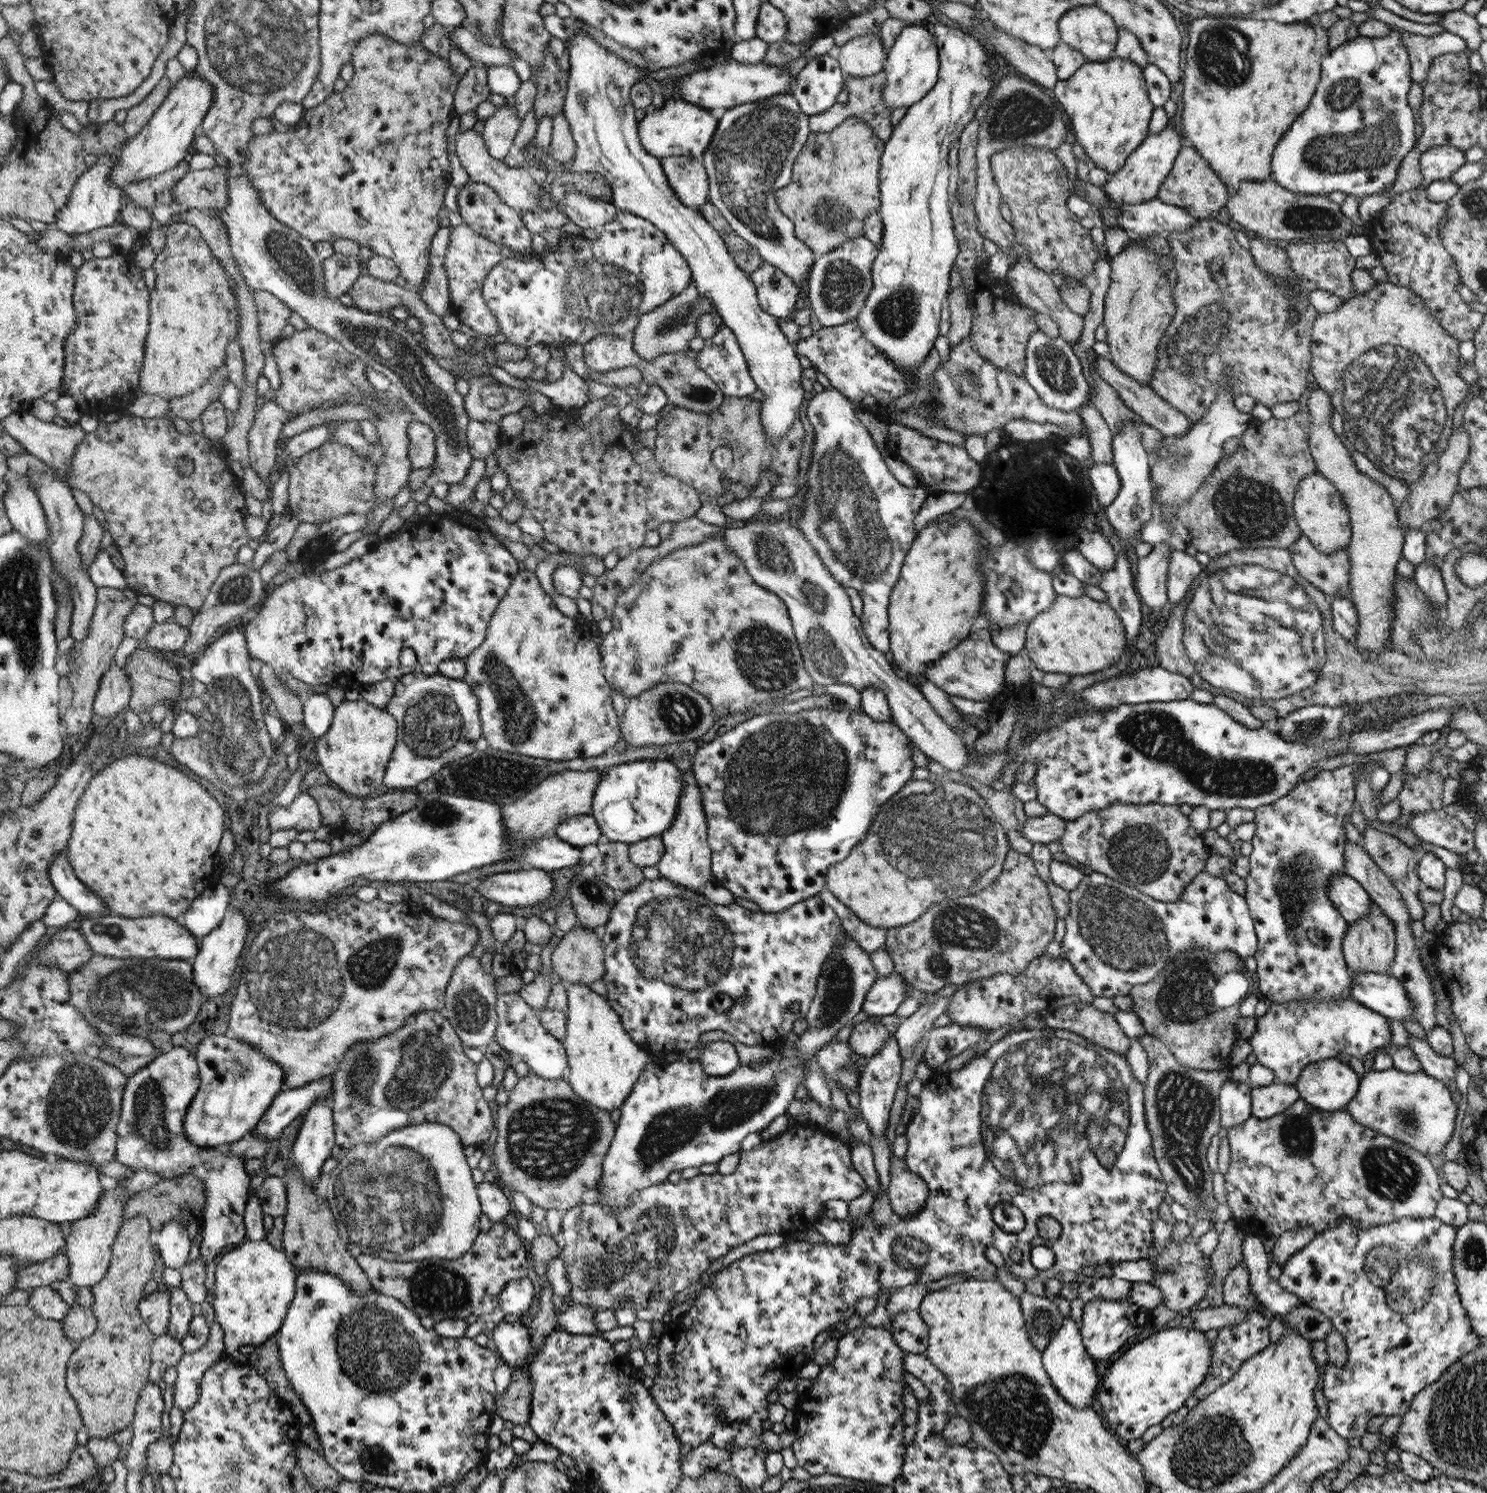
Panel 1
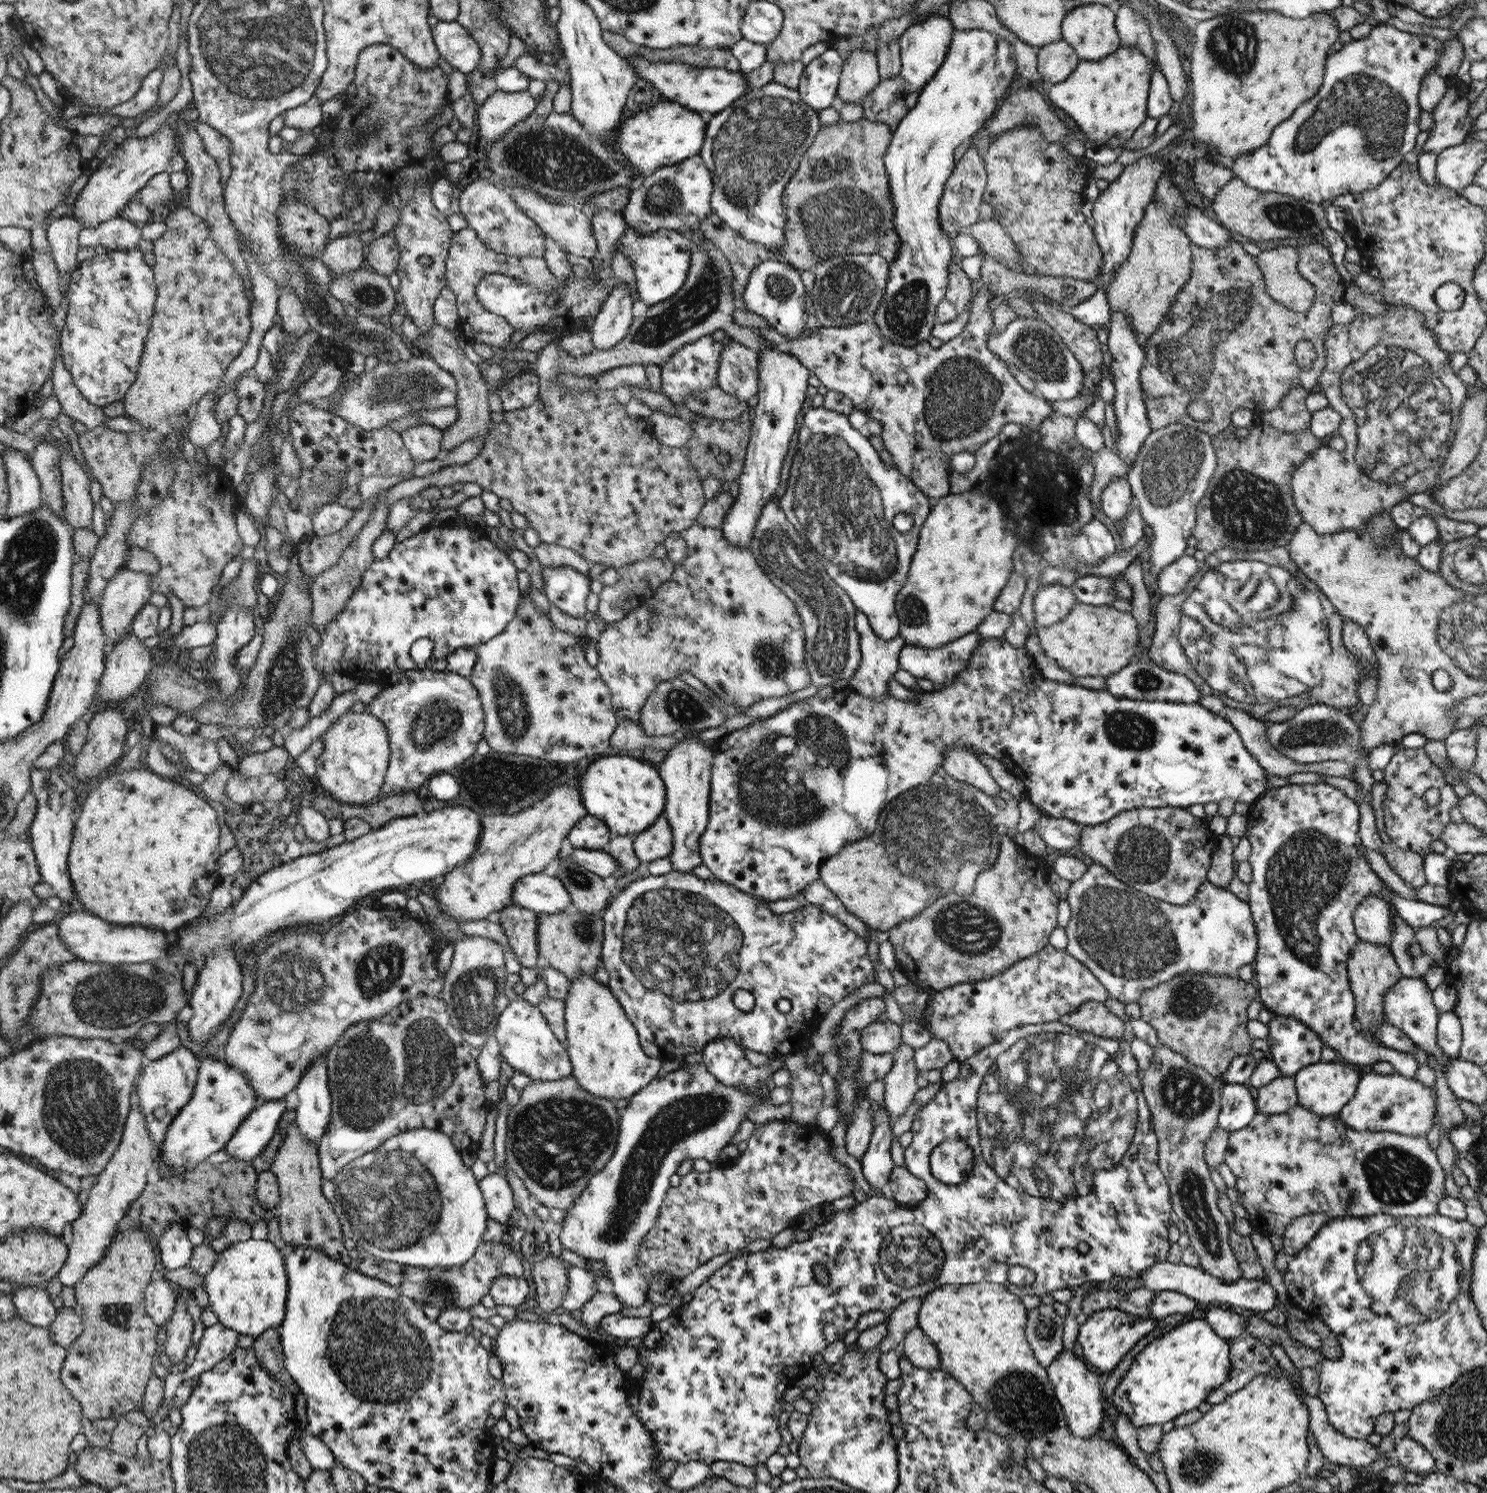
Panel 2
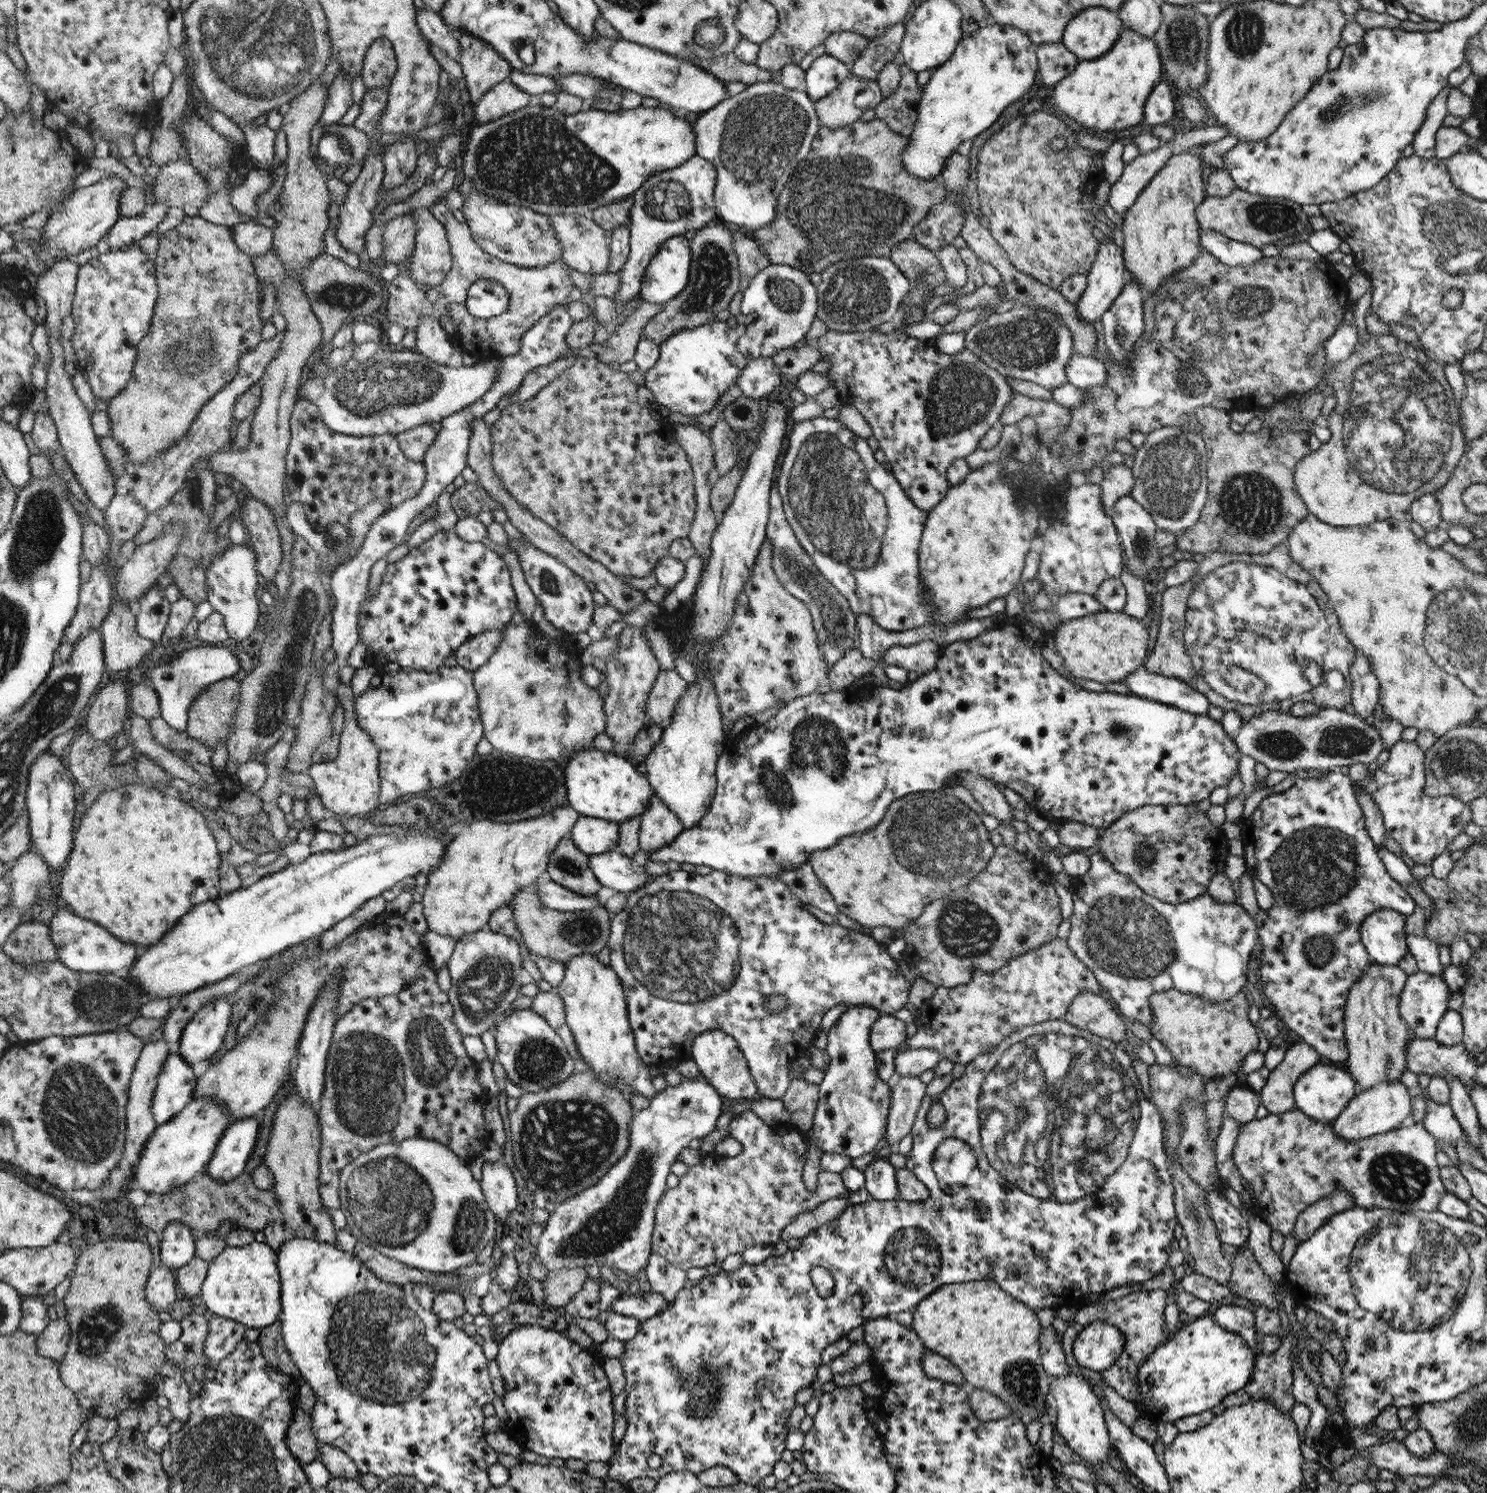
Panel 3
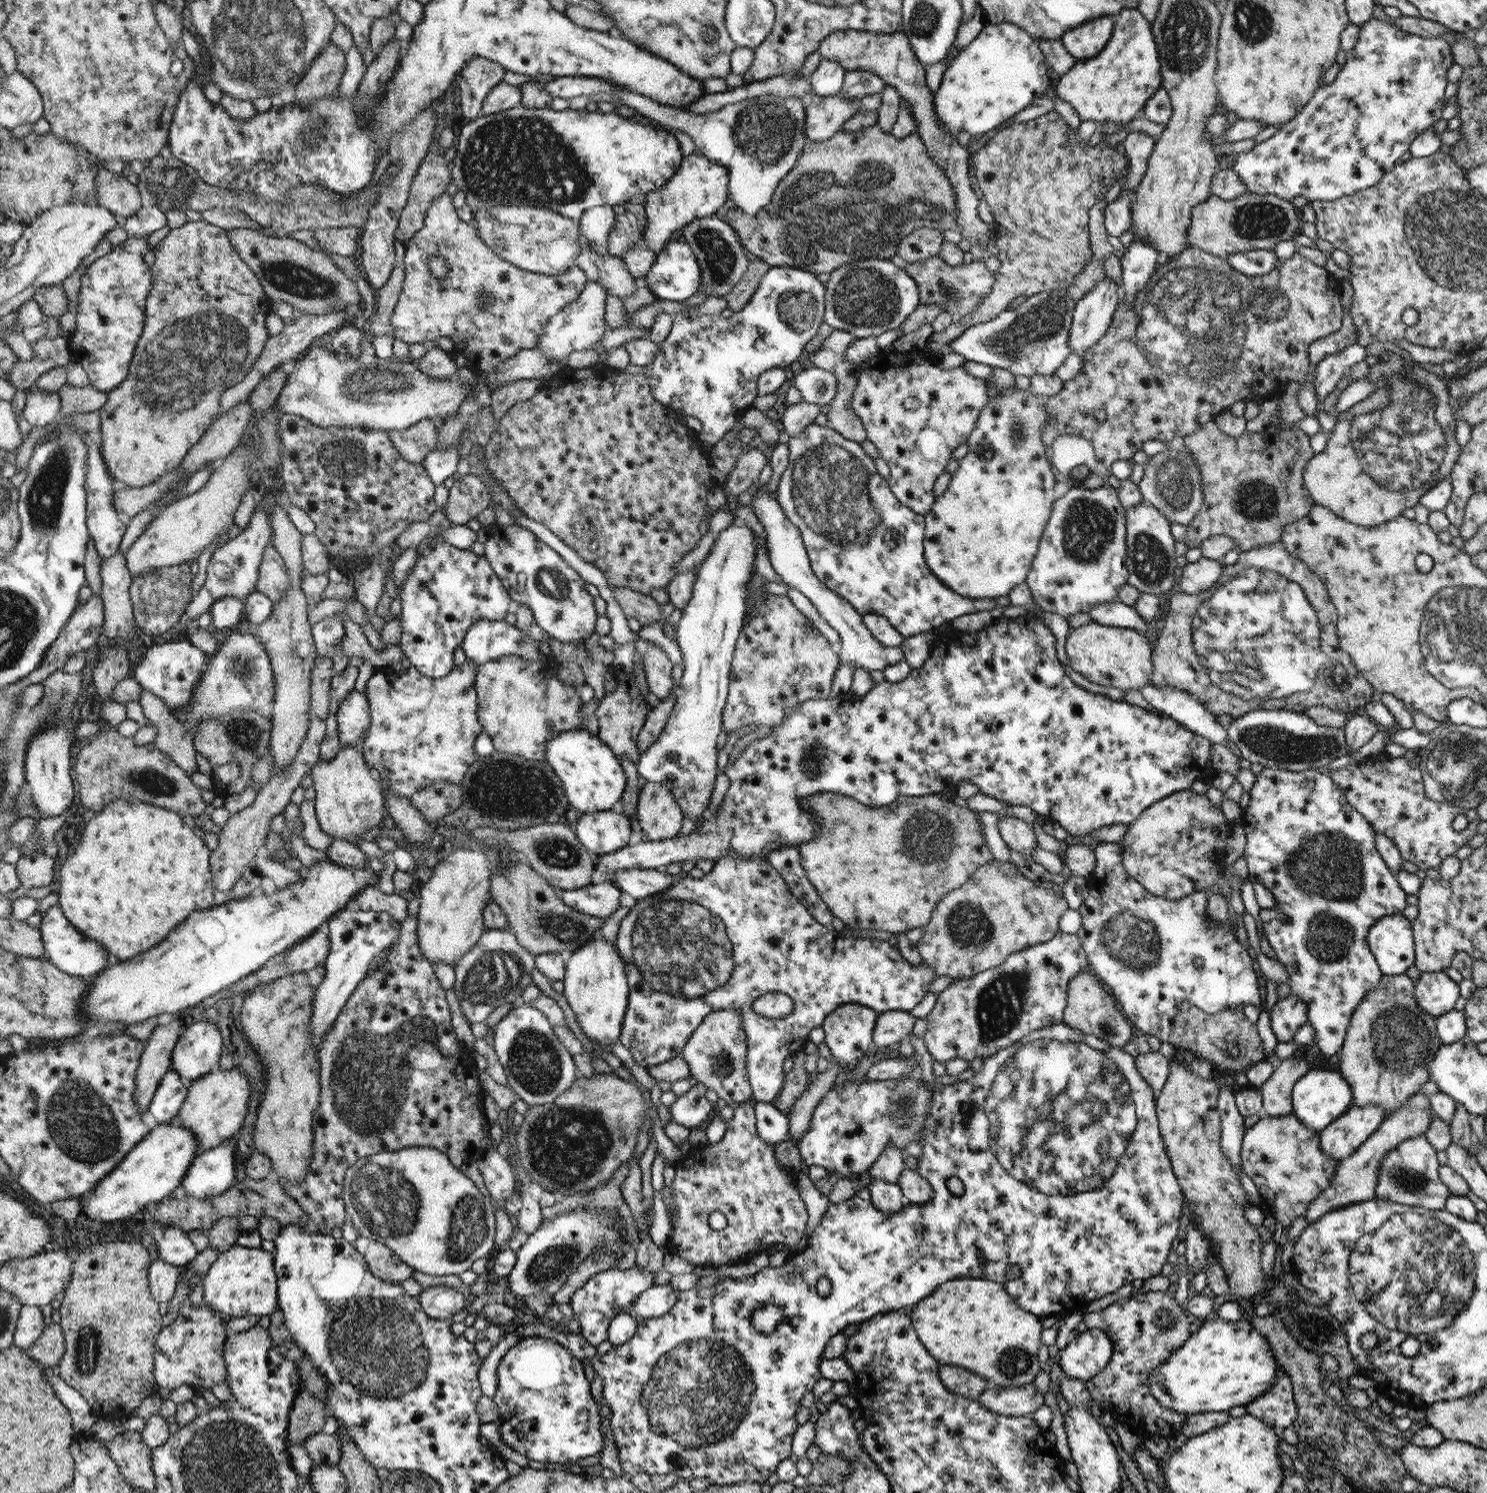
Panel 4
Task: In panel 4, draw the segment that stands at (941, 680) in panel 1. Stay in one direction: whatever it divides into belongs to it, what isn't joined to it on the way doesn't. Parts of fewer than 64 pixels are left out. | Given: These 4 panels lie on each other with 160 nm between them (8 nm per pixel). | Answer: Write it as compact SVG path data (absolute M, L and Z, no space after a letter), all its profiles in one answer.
M765 485L756 490L756 496L752 498L751 503L753 510L750 511L755 513L755 516L764 527L767 554L772 568L780 576L781 582L796 588L798 592L802 592L806 598L809 598L816 607L818 614L838 632L841 641L839 642L840 649L837 651L842 662L839 664L839 670L836 671L832 692L833 696L850 692L852 674L854 674L856 668L883 671L887 666L904 659L903 652L900 647L884 646L877 638L874 638L864 624L863 616L858 614L845 598L826 586L815 575L799 528L796 528L796 525L788 520L777 497L772 496L768 491Z

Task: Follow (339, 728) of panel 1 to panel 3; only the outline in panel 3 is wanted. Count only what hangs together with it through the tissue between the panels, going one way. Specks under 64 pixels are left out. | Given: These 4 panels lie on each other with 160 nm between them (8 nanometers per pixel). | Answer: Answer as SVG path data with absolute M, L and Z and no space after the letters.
M338 676L337 698L344 714L344 730L340 735L338 757L326 763L312 764L309 770L314 781L317 796L321 798L326 811L332 811L336 816L344 818L363 817L382 806L378 802L381 779L379 776L380 752L372 737L359 726L358 717L354 713L352 687L342 682Z

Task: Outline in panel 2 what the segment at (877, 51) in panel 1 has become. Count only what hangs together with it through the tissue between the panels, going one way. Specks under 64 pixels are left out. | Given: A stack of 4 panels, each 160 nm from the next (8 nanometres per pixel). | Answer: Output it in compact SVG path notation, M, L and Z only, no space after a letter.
M852 51L839 80L837 102L863 102L881 82L877 53L871 51Z

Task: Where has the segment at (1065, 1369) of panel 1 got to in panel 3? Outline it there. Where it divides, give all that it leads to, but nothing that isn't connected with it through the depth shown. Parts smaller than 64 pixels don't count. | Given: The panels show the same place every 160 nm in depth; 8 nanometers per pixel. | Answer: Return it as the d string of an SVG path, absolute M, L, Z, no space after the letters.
M1072 1372L1051 1378L1049 1392L1057 1406L1056 1430L1082 1460L1091 1466L1103 1466L1109 1458L1111 1442L1105 1423L1105 1405L1101 1399L1094 1395L1089 1383Z

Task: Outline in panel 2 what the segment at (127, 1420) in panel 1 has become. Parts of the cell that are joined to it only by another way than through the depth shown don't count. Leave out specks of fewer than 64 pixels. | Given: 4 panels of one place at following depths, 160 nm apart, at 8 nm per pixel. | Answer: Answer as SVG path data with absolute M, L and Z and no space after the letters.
M131 1228L124 1231L124 1234L116 1233L114 1236L114 1240L111 1244L111 1247L108 1248L108 1252L106 1252L106 1256L104 1256L102 1259L100 1259L94 1266L91 1266L87 1270L87 1274L83 1276L82 1280L76 1284L74 1287L75 1294L78 1296L78 1300L76 1301L76 1305L74 1306L74 1313L82 1319L82 1325L84 1325L84 1330L82 1330L81 1335L74 1340L74 1342L67 1348L67 1358L66 1362L63 1364L64 1366L64 1384L68 1384L68 1390L72 1392L73 1396L76 1396L78 1400L80 1400L80 1404L82 1404L82 1411L83 1416L87 1419L96 1420L96 1418L118 1418L120 1415L126 1415L127 1412L130 1411L140 1411L143 1407L143 1396L146 1394L147 1386L149 1381L151 1380L152 1376L152 1364L154 1364L154 1354L156 1354L156 1332L158 1332L158 1326L156 1326L156 1321L152 1320L152 1317L148 1316L148 1313L146 1312L145 1308L145 1296L144 1293L146 1291L146 1288L148 1286L148 1283L150 1283L154 1277L152 1276L152 1272L156 1270L156 1254L154 1254L154 1248L152 1248L152 1244L146 1240L146 1236L144 1236L144 1231L142 1230L132 1230Z

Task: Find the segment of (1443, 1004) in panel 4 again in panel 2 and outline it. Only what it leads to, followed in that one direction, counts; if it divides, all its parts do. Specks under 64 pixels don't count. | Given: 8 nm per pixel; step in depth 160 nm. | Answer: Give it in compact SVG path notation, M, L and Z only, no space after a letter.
M1402 977L1384 997L1385 1020L1399 1028L1424 1052L1431 1054L1440 1066L1447 1066L1452 1058L1446 1056L1437 1043L1437 1022L1439 1011L1433 1001L1433 992L1424 979Z

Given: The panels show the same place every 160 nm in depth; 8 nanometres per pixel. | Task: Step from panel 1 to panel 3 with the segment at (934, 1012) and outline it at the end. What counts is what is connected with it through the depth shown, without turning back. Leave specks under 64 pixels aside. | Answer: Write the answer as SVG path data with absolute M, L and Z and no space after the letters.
M901 1077L896 1087L892 1088L885 1136L891 1153L897 1152L902 1137L911 1132L922 1099L927 1095L926 1085L920 1077Z

